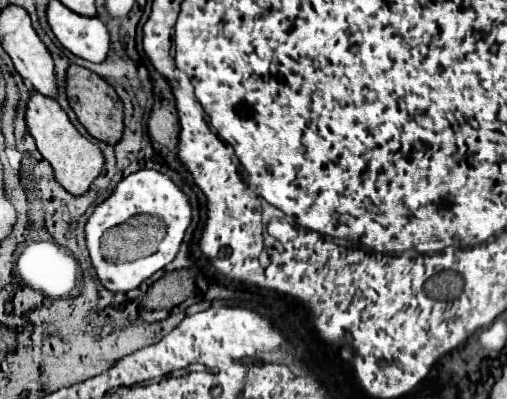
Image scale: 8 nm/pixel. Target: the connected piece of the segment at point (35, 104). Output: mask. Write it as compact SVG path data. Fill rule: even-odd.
M36 91L32 93L30 103L28 103L26 123L28 123L28 131L36 139L38 151L52 165L54 179L70 195L76 195L76 197L78 195L86 195L90 185L102 173L102 167L104 167L104 155L98 149L98 145L88 141L84 135L80 135L80 131L68 119L66 111L58 105L58 101L50 99L50 97L44 97L44 95L38 95Z

